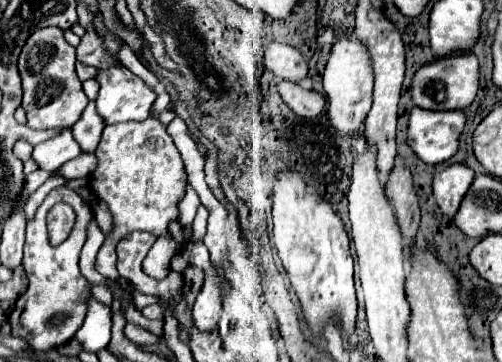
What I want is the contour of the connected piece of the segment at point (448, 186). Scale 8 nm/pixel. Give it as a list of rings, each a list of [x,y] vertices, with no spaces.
[[[451,164],[443,172],[435,174],[433,196],[439,204],[439,208],[447,216],[453,218],[457,214],[463,194],[467,194],[473,178],[475,178],[475,172],[465,164]]]

